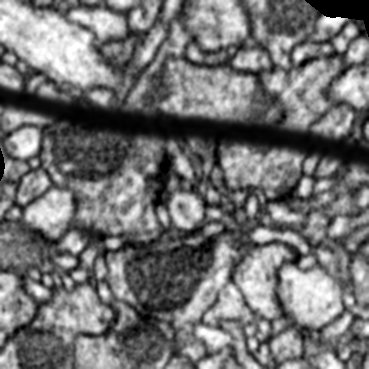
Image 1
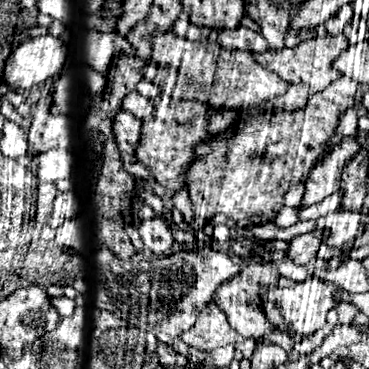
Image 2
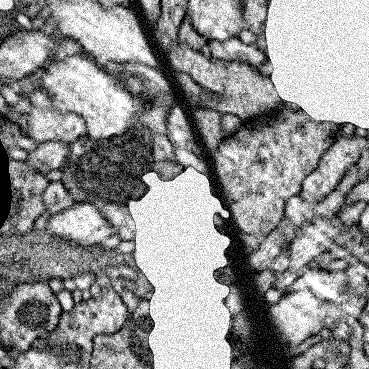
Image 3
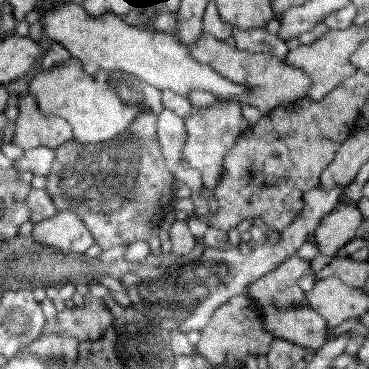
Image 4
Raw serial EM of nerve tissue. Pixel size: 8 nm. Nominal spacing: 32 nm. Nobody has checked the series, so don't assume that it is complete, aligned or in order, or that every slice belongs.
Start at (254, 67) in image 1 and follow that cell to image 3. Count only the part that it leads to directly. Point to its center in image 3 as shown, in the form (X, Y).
(232, 51)

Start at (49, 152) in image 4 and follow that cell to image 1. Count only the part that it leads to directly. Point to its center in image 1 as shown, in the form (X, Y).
(24, 144)

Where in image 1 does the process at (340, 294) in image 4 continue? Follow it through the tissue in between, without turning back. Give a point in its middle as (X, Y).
(306, 301)

